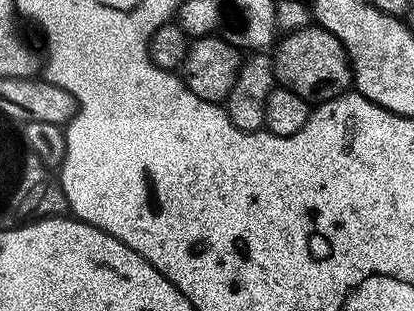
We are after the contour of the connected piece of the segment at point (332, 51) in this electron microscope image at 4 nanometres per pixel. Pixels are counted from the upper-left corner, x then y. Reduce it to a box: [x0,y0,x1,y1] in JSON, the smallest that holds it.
[272,27,353,103]

